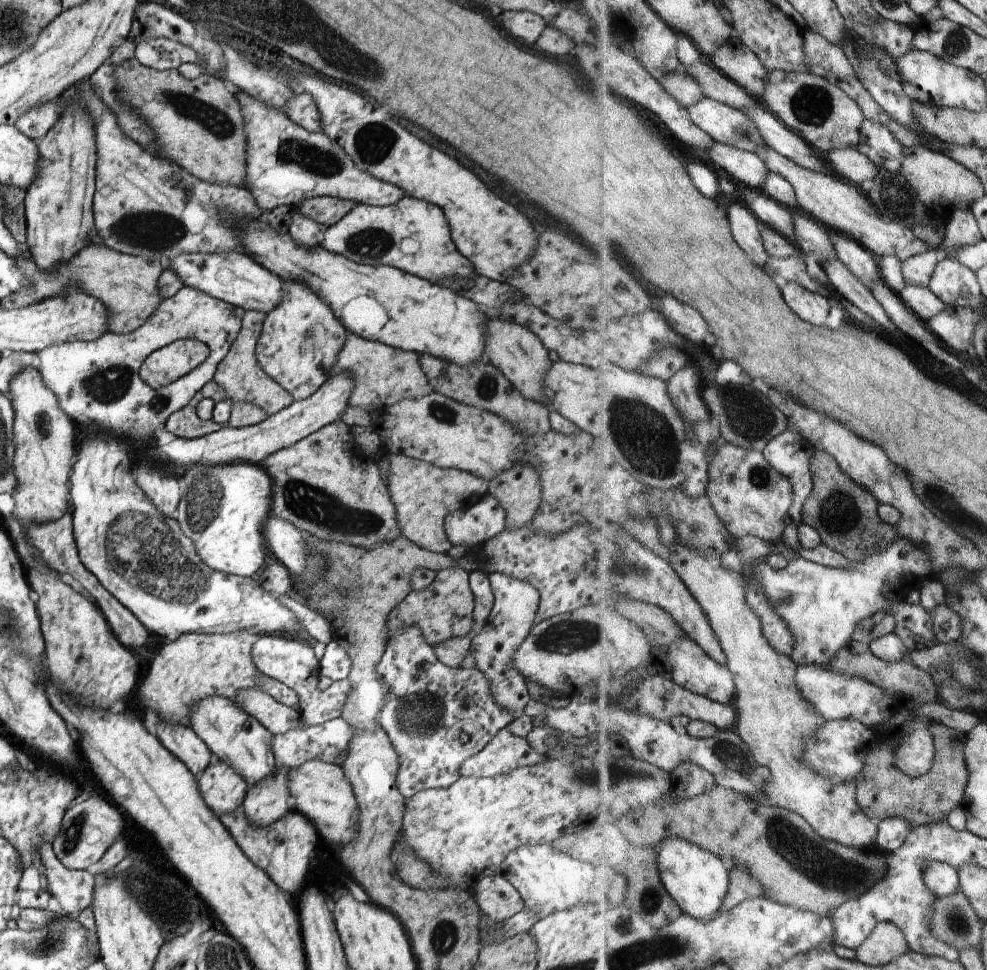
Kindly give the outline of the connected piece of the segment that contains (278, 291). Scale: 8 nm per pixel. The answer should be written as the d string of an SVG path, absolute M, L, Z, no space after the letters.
M236 251L221 253L181 254L164 261L165 267L175 272L186 286L205 292L214 298L226 301L231 306L245 311L262 311L268 314L283 299L283 280L260 266L250 255Z

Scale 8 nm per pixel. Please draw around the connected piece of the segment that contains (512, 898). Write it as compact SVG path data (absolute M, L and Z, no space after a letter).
M499 873L480 878L471 887L471 895L482 913L496 924L512 918L525 908L520 893Z

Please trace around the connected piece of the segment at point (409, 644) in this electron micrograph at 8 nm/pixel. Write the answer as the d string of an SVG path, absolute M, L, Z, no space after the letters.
M404 627L390 634L384 654L376 665L376 672L389 688L378 721L398 753L397 787L406 800L420 791L452 786L461 777L459 770L464 760L480 752L514 720L514 714L497 705L492 698L491 685L481 670L475 666L455 669L442 664L418 627Z

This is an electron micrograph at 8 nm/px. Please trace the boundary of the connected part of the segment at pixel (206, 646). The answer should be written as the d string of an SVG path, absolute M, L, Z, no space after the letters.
M247 630L222 635L220 633L186 633L180 635L176 640L159 649L159 654L149 666L148 675L141 676L142 679L138 683L138 698L142 697L142 702L146 706L150 706L150 709L155 710L160 721L180 722L182 718L189 716L191 706L203 698L222 695L236 699L242 692L245 693L250 689L263 691L261 682L263 678L272 678L262 674L252 656L254 645L262 636L258 632Z

